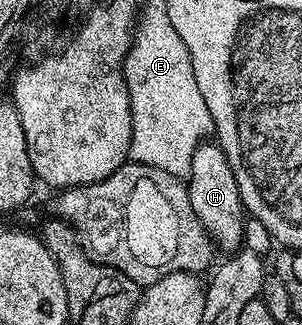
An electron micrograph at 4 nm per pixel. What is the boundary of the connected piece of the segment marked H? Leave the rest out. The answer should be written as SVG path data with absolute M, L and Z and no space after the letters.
M202 143L191 156L191 169L187 178L187 188L191 199L191 211L209 234L218 250L237 251L245 239L247 214L239 195L239 183L235 183L235 171L227 163L227 155L216 143Z

